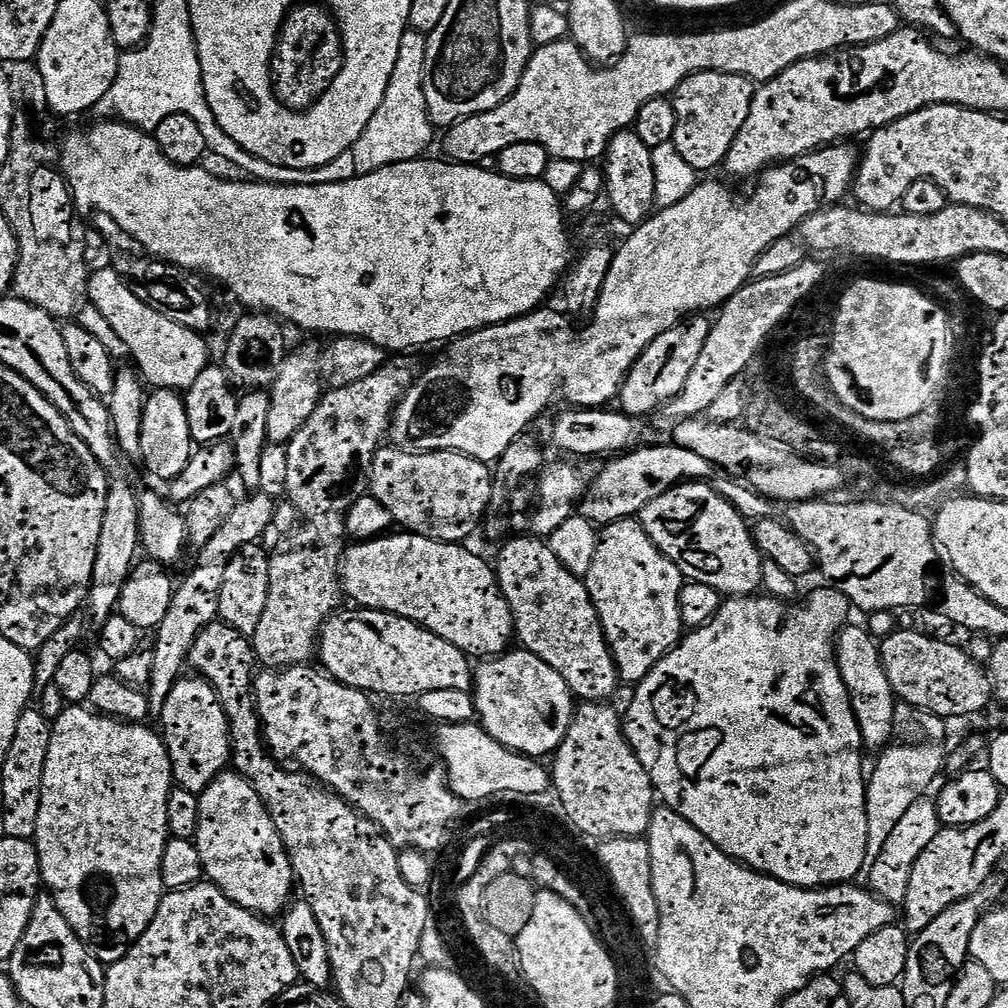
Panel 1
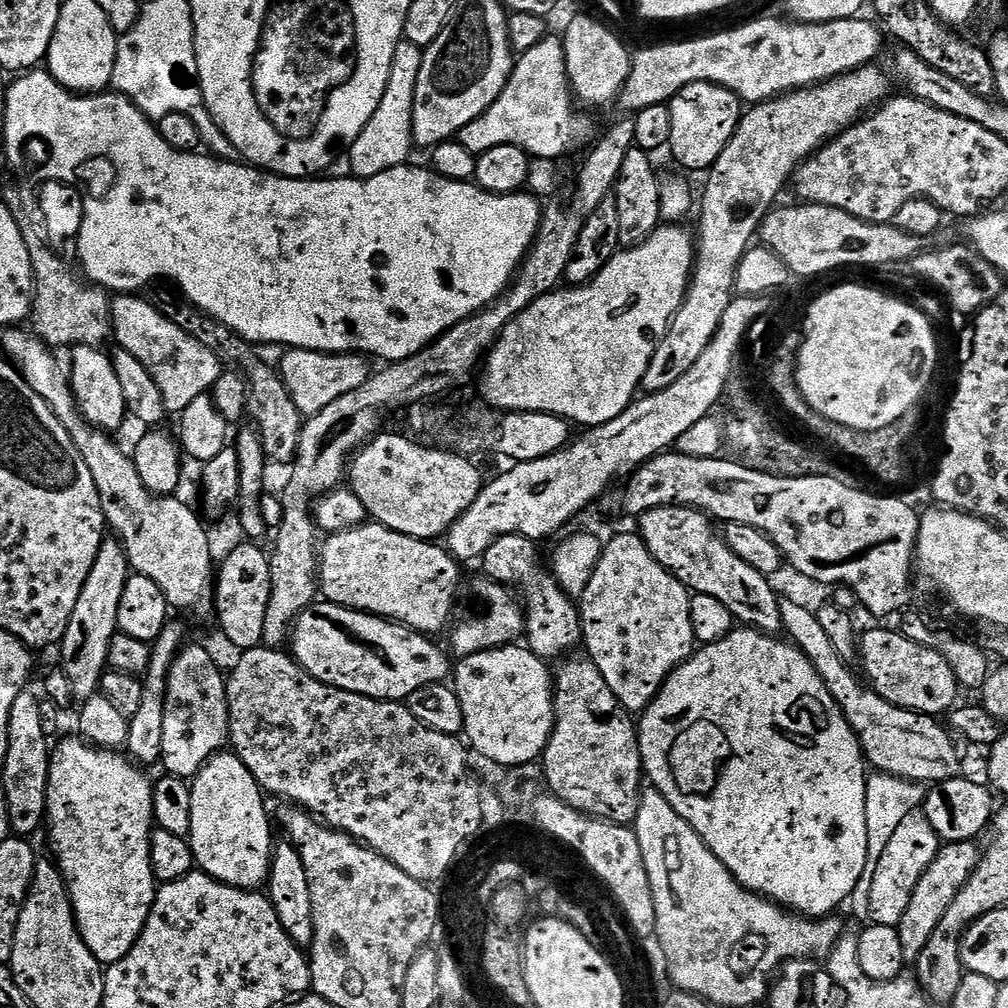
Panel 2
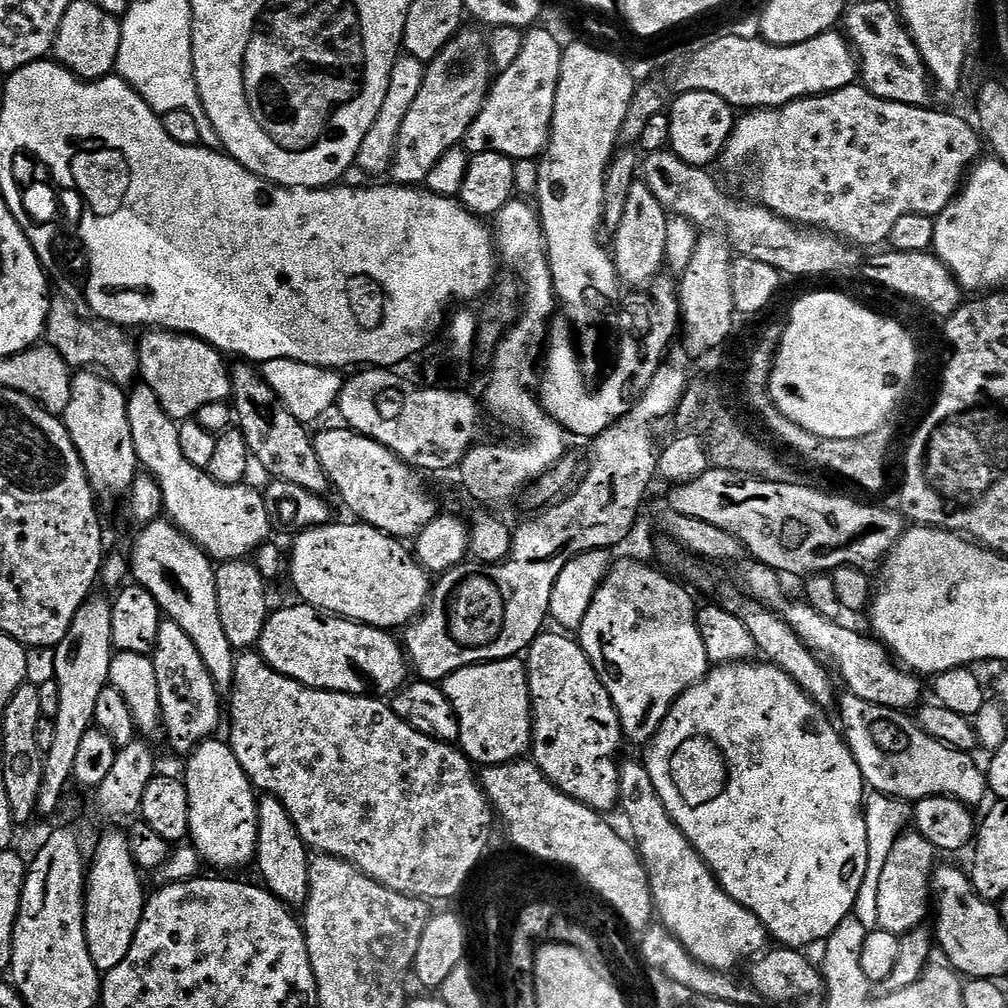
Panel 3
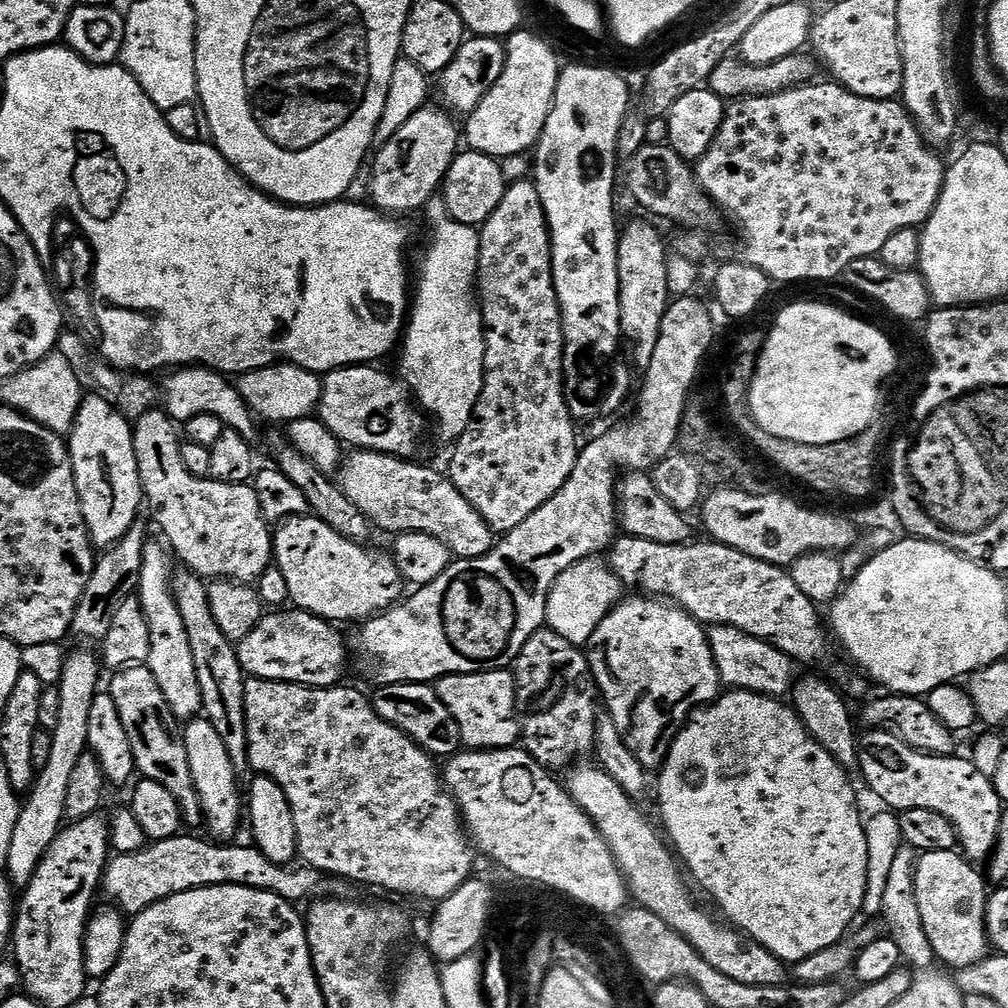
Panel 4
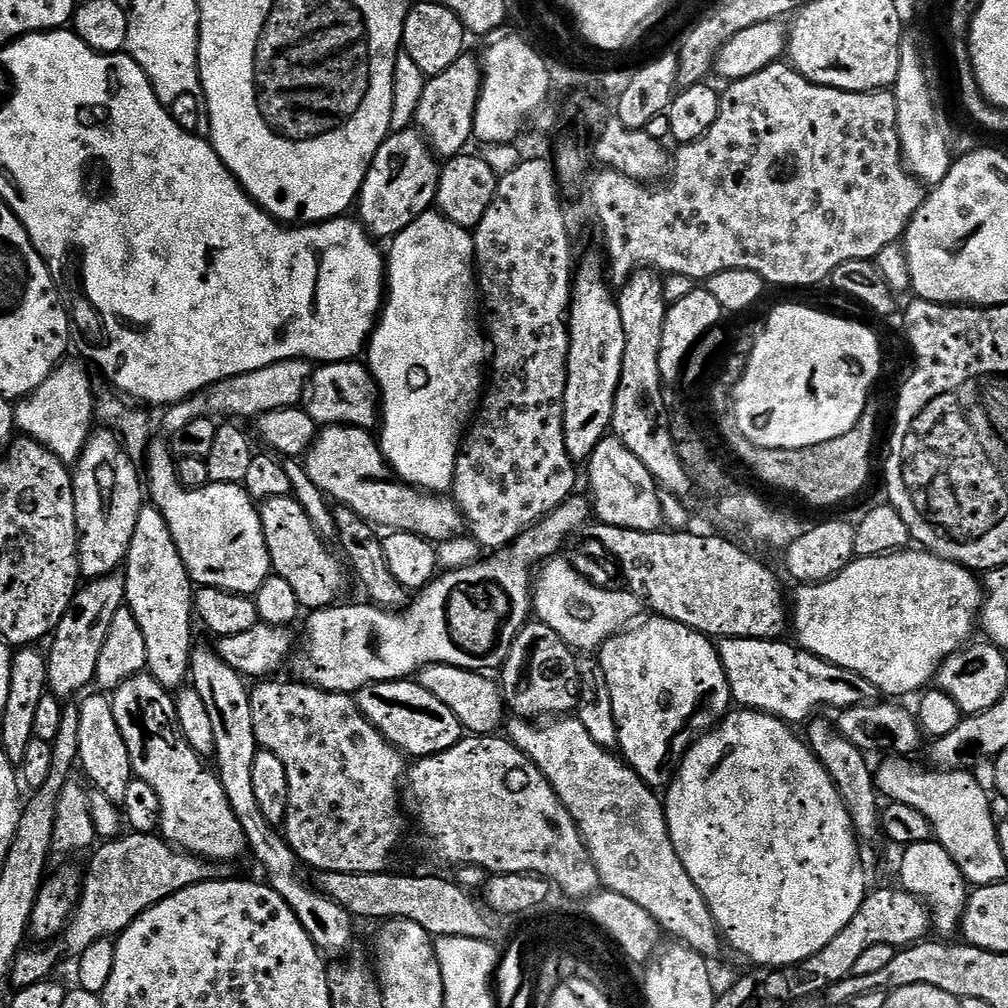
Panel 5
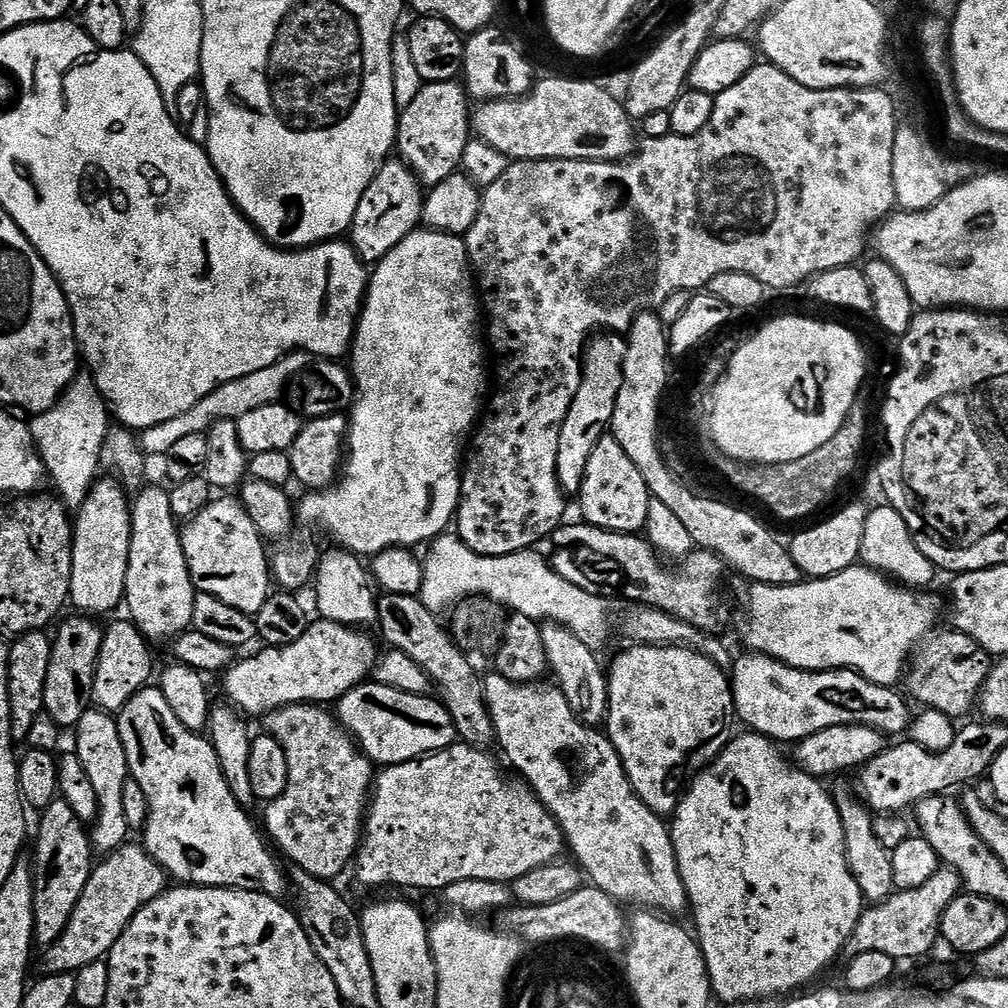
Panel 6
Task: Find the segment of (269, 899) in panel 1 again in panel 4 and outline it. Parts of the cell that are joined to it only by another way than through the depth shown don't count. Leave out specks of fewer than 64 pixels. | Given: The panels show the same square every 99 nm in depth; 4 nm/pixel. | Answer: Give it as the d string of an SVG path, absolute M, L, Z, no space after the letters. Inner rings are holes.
M197 718L187 721L183 725L182 735L184 745L186 746L186 758L190 762L190 778L194 782L194 790L200 799L200 811L202 813L203 823L208 823L207 835L216 842L232 842L237 839L236 831L239 830L240 824L242 828L242 788L236 785L238 773L232 767L230 762L230 754L226 754L226 746L222 743L222 738L218 734L218 730L214 730L214 726L206 718Z

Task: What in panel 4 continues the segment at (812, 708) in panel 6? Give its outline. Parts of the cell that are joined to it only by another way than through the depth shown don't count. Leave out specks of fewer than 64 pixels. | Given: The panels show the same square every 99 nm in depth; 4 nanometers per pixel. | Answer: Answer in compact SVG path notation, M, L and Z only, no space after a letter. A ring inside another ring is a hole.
M711 625L707 629L707 634L708 645L720 675L721 685L732 690L741 688L747 692L761 692L764 696L777 698L789 695L794 683L794 675L792 676L794 661L791 656L734 626Z

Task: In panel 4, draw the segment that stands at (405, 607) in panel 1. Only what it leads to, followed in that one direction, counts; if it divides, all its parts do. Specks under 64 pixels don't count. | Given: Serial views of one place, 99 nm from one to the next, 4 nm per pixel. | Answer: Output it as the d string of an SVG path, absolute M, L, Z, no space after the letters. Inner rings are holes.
M290 516L275 529L272 538L275 567L282 570L286 578L288 599L299 611L309 612L329 622L356 620L363 622L369 616L377 616L401 599L400 591L406 582L400 576L395 559L387 551L367 552L367 547L355 544L350 538L342 538L338 530L326 526L317 516Z

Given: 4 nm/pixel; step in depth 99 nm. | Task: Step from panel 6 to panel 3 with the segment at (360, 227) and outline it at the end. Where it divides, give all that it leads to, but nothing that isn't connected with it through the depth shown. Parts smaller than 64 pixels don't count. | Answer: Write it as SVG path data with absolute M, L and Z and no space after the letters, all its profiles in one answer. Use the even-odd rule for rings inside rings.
M467 28L457 32L455 38L440 51L438 58L425 67L422 91L418 93L414 106L410 106L410 114L406 114L406 122L402 122L402 130L398 134L396 156L390 169L395 183L423 185L444 152L450 151L455 144L459 145L468 135L474 118L478 118L482 110L492 86L494 69L488 56L485 33Z

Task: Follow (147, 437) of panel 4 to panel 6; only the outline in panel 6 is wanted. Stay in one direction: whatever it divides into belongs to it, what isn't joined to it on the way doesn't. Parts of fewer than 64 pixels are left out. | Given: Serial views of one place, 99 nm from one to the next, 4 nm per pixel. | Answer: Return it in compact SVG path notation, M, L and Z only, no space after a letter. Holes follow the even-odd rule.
M213 499L197 516L193 516L183 525L180 541L190 570L192 585L196 587L197 592L214 594L214 598L222 598L222 602L234 606L234 610L242 610L247 616L255 617L256 612L262 610L262 606L268 601L270 595L268 552L260 531L254 526L250 514L244 509L239 499Z

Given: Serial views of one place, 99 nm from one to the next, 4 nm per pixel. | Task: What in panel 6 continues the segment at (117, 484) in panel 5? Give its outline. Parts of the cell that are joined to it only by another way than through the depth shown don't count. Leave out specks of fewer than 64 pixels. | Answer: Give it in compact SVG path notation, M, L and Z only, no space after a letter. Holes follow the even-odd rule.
M97 479L88 491L84 505L74 516L72 573L68 594L71 607L76 607L77 613L88 618L101 618L116 607L121 607L126 590L131 537L132 509L129 497L121 491L115 480Z

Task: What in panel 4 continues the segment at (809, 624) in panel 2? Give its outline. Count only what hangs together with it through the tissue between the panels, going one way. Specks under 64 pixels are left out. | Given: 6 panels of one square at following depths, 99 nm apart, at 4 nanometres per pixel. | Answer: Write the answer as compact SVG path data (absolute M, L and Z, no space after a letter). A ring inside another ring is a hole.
M868 730L859 737L858 772L864 775L868 788L892 810L925 808L942 814L956 828L956 839L969 861L987 861L1000 834L1000 820L1006 815L1005 805L998 798L987 777L963 755L931 756L914 750L891 730Z

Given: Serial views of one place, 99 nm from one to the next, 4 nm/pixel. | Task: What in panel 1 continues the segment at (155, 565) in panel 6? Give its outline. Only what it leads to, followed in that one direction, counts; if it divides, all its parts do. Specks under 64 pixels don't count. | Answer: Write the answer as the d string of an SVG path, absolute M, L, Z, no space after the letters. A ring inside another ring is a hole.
M185 675L177 680L176 685L170 690L169 696L166 697L166 706L162 706L162 710L158 713L158 720L160 720L158 728L170 756L175 787L197 794L205 792L210 782L214 782L225 772L232 759L232 738L228 735L228 719L226 710L220 705L218 694L203 676Z

